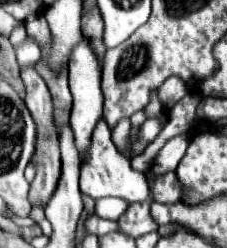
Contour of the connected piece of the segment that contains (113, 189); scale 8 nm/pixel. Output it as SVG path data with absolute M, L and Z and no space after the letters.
M99 121L99 129L95 129L95 137L91 137L91 161L81 169L81 193L97 199L103 197L121 197L127 201L143 201L147 193L147 177L141 171L135 171L117 147L111 141L111 131L105 121Z

